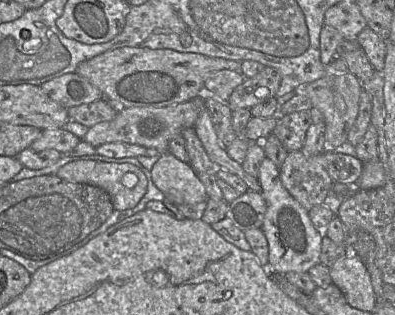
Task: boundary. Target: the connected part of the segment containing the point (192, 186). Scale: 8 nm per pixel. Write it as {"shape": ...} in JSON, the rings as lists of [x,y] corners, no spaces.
{"shape":[[[170,153],[161,154],[150,171],[154,185],[163,193],[165,200],[173,205],[196,204],[208,200],[204,185],[189,163],[184,163]]]}

